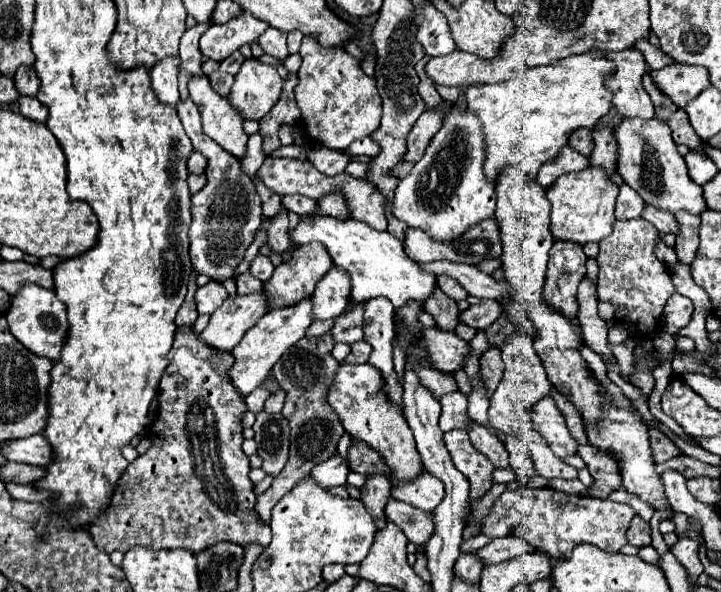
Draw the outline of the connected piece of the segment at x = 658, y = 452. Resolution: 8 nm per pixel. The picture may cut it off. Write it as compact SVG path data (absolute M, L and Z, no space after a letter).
M650 430L650 446L654 450L654 460L656 462L668 462L674 456L680 456L678 446L660 430Z

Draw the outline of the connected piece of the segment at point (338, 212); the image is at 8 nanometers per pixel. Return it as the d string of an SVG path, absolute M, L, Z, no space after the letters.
M340 190L324 194L322 198L318 198L318 208L316 208L314 214L332 216L332 218L340 218L340 220L350 218L350 210L346 206L346 198L344 198L344 194Z

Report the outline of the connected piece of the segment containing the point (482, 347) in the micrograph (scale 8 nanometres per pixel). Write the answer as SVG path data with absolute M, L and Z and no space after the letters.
M478 330L478 332L476 332L476 336L470 340L470 346L474 348L472 352L476 352L476 354L486 352L486 350L490 348L490 344L488 344L488 340L486 340L486 334L484 334L482 330Z

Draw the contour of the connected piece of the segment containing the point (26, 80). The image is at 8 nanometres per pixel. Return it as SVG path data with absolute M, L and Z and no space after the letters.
M20 66L20 68L16 70L14 82L16 82L16 88L18 88L20 96L36 96L36 92L38 92L38 88L40 88L38 74L34 72L32 66Z

